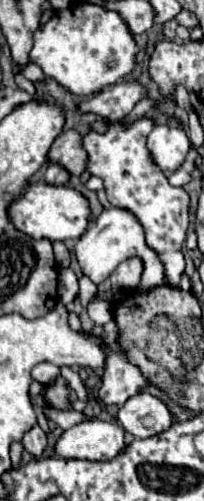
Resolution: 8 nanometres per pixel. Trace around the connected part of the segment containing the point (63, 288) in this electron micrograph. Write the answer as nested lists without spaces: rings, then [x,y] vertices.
[[[59,269],[59,277],[57,277],[57,281],[59,281],[59,287],[57,287],[59,299],[61,299],[65,305],[71,303],[71,301],[77,297],[77,291],[79,291],[75,273],[73,273],[71,269]]]

